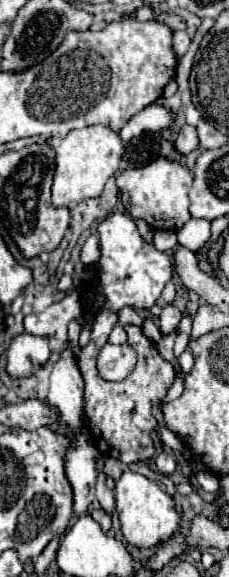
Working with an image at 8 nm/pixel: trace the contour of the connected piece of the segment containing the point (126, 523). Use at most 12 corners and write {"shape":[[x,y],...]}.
{"shape":[[140,473],[114,499],[124,539],[140,549],[176,533],[180,511]]}

